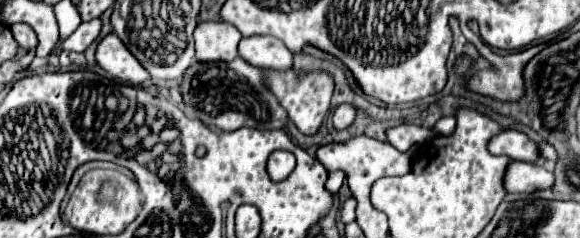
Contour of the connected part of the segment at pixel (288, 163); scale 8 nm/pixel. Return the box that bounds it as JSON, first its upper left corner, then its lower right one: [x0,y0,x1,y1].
[268,151,294,181]

